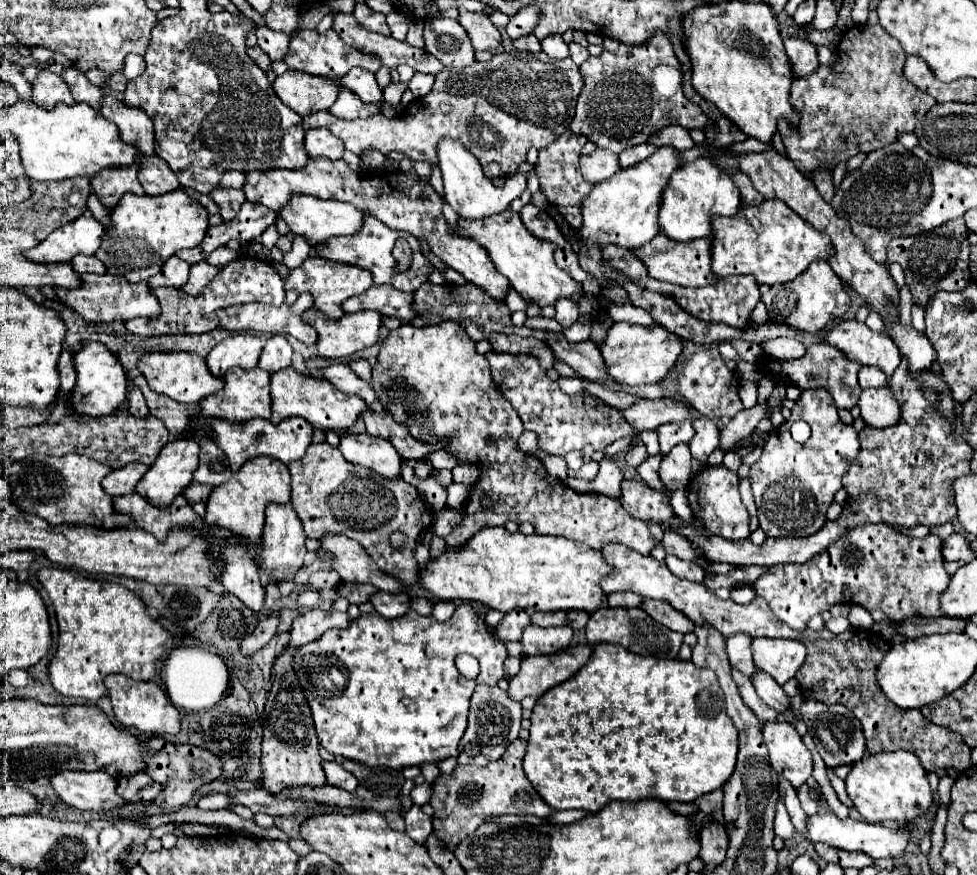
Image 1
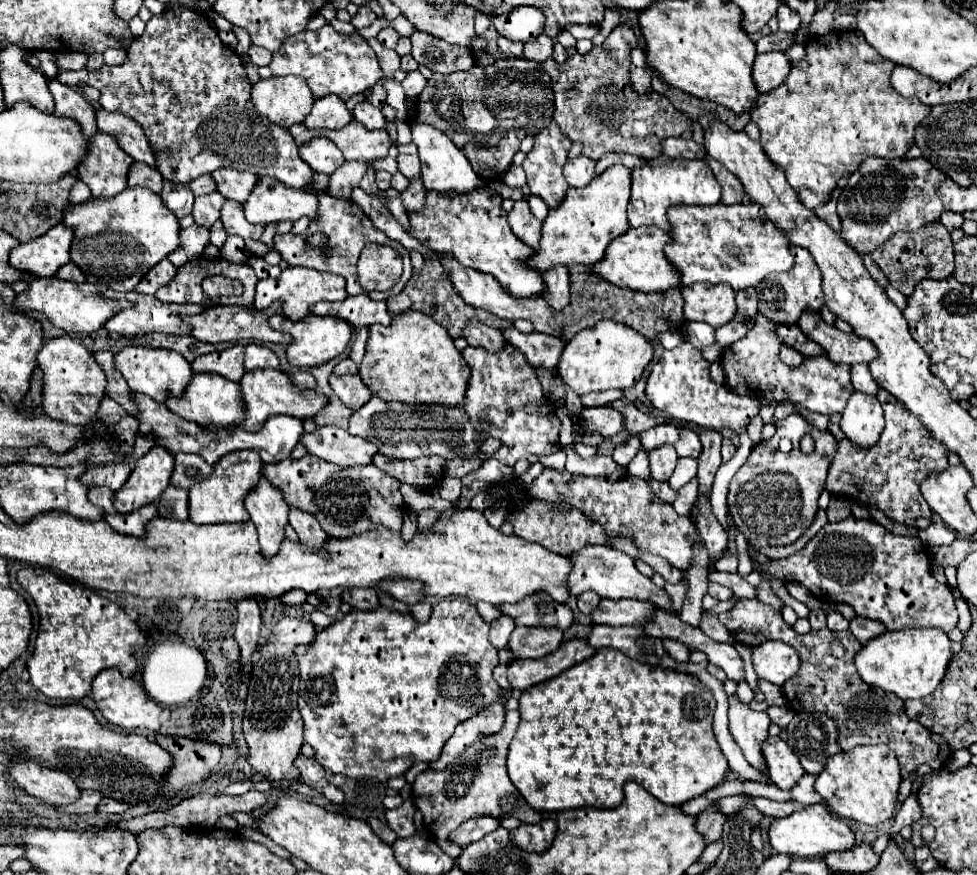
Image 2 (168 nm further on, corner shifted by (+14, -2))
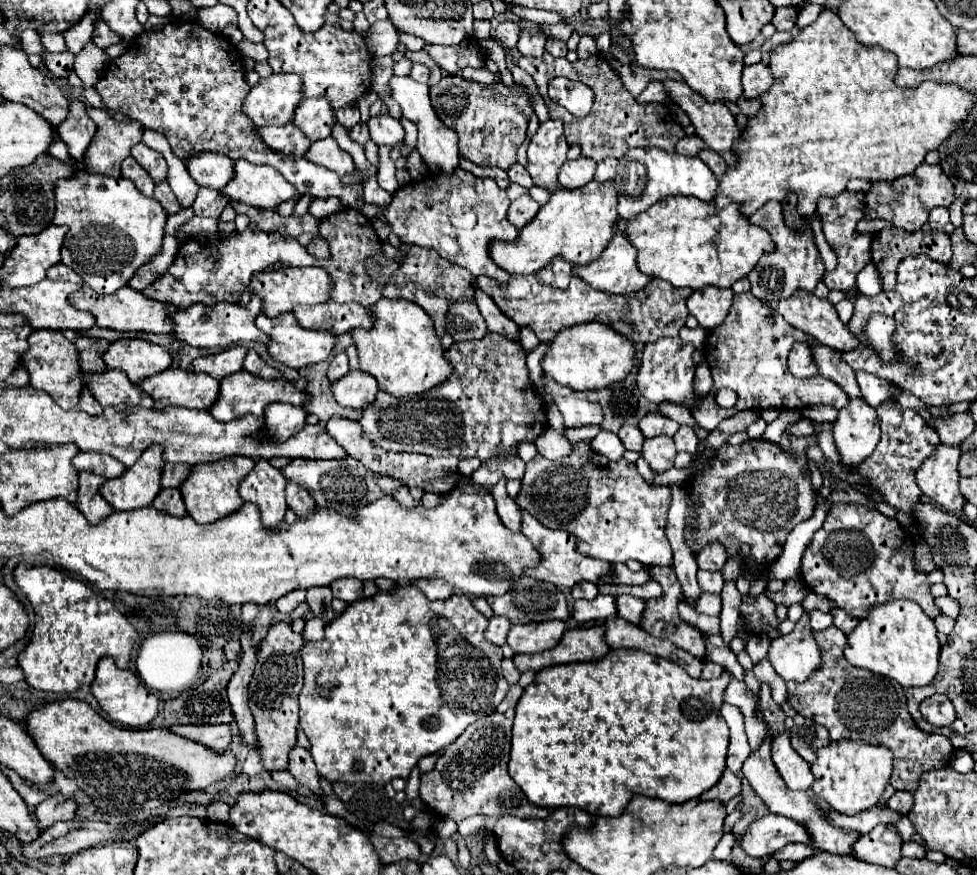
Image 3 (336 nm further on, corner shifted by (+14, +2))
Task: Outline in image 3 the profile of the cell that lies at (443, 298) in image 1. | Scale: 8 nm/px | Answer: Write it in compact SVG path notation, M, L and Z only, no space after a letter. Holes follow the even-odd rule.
M411 247L405 261L401 263L401 269L393 273L391 281L383 289L383 297L387 299L407 299L425 309L425 313L433 319L435 331L439 337L445 335L445 317L449 313L449 307L455 303L475 303L475 293L473 293L473 275L459 267L453 265L451 261L445 261L435 253L435 249L425 249L425 247Z

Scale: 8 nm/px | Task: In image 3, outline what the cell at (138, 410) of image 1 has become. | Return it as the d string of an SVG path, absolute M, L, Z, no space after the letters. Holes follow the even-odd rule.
M83 389L79 409L83 409L83 411L89 413L89 415L101 415L101 411L103 411L103 407L99 405L99 401L97 401L95 395L91 393L91 389Z

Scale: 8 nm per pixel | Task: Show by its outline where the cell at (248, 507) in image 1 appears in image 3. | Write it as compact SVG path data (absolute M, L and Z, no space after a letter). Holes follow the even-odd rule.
M229 455L219 461L209 461L193 467L193 473L187 477L187 481L179 487L187 513L197 523L213 523L217 519L223 519L243 507L243 499L239 497L239 483L247 477L247 473L255 467L255 461L251 457L243 455Z

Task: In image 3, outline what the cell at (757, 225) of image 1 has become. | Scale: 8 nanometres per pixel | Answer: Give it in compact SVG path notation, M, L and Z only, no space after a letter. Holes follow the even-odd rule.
M673 195L661 199L645 213L637 215L633 221L627 221L625 235L637 247L637 265L643 273L661 277L673 283L675 287L691 287L691 289L703 289L705 285L731 287L735 281L747 277L765 253L775 251L775 243L767 233L767 229L761 229L759 225L751 225L749 217L741 213L739 205L733 203L723 209L717 209L715 203L701 201L697 197L685 197L685 195Z

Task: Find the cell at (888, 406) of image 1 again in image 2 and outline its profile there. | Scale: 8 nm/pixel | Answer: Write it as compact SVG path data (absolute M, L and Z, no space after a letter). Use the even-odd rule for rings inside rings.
M853 393L841 417L841 431L861 449L873 447L883 433L883 409L875 395Z

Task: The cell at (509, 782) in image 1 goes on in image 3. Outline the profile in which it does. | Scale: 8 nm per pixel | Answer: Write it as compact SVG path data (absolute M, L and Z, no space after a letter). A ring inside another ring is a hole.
M515 709L505 713L491 713L469 725L465 733L443 749L437 765L429 773L421 773L419 797L427 809L439 817L449 817L455 823L473 815L515 815L515 817L539 817L549 815L547 809L527 801L525 793L511 781L507 773L509 749L511 749L511 723Z

